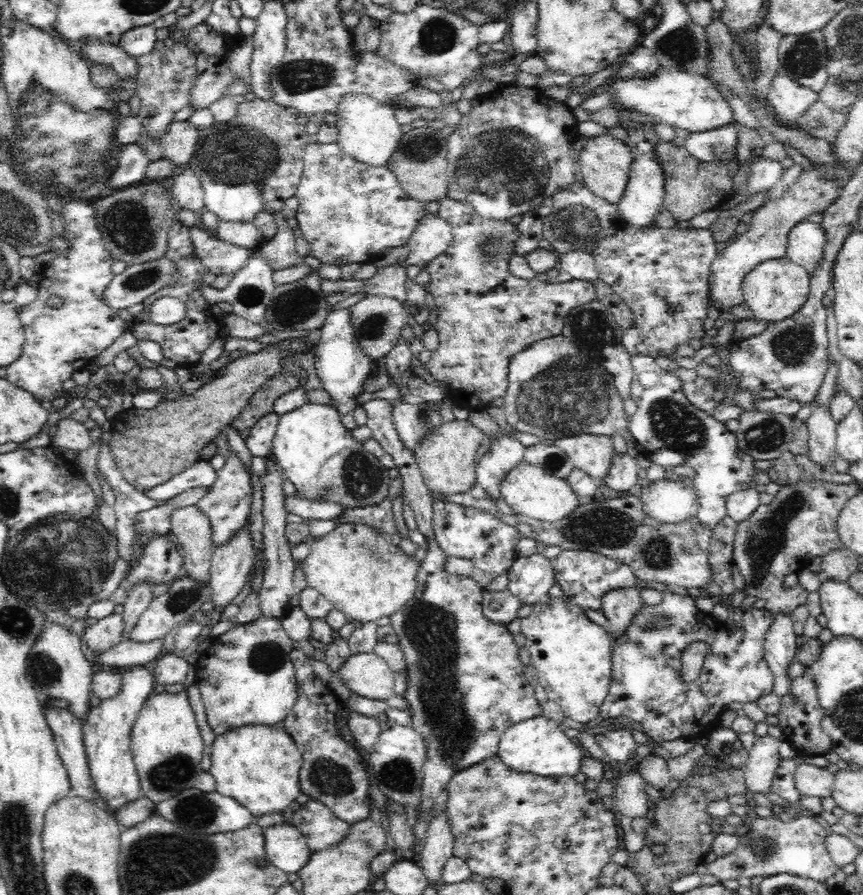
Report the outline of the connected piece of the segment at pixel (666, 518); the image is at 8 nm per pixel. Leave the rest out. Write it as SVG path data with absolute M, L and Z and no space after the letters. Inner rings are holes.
M666 478L641 488L643 511L657 522L678 524L697 516L698 495L694 488Z

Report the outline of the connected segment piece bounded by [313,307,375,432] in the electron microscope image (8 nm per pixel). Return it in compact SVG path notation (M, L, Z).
M350 307L332 309L325 318L320 332L322 333L320 342L313 351L316 374L321 381L322 388L330 394L330 398L334 399L334 406L340 413L342 425L351 432L357 426L352 417L354 408L360 405L357 396L369 388L375 362L366 355L362 346L359 346Z

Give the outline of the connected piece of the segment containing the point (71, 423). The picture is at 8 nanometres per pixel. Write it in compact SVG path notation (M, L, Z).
M62 418L57 423L57 432L51 437L54 447L69 448L74 451L88 450L92 446L90 431L84 423L76 422L73 418Z

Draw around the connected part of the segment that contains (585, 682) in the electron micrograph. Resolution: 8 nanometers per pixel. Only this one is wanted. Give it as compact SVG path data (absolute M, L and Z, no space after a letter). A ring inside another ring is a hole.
M563 596L547 598L531 607L531 614L521 618L521 633L525 636L524 648L530 652L529 664L536 669L548 701L560 705L565 717L593 724L612 680L611 636L606 628L590 620L582 607Z

